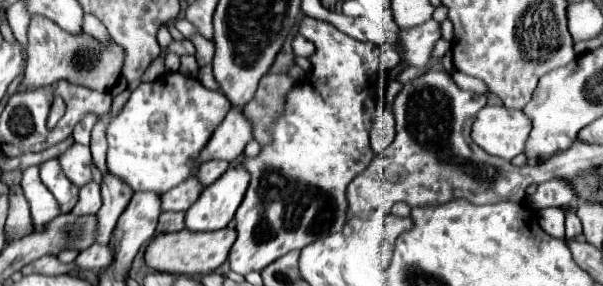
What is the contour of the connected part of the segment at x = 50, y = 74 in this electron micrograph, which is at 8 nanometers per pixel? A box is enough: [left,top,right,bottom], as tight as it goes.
[18,17,124,93]

